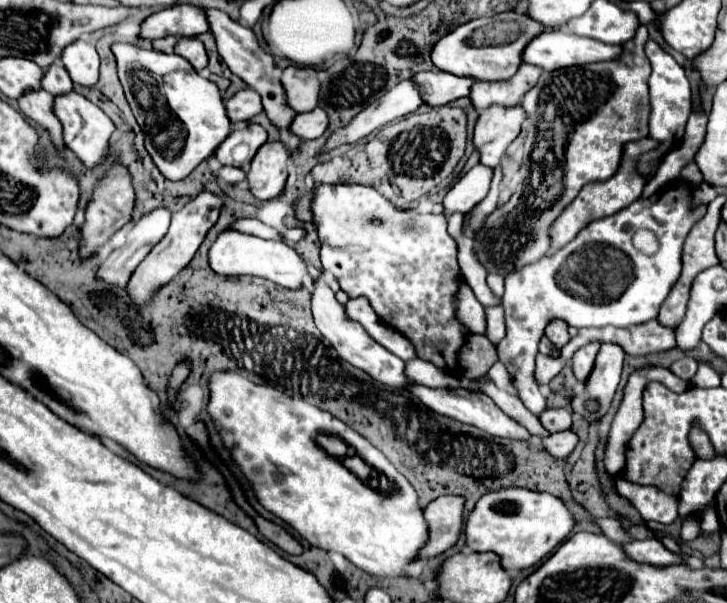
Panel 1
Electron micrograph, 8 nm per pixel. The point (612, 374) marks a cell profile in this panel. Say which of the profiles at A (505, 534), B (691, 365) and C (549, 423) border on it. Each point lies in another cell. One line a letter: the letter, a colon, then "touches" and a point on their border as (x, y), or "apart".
A: apart
B: apart
C: touches (571, 412)

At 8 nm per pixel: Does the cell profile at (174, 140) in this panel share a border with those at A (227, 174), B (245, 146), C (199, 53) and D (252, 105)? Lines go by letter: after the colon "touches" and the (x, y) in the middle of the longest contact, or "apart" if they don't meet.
A: apart
B: touches (220, 143)
C: touches (186, 60)
D: touches (226, 111)

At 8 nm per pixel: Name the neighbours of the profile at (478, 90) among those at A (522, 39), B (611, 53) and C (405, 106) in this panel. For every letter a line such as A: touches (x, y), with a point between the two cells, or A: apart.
A: touches (501, 80)
B: touches (533, 64)
C: apart

